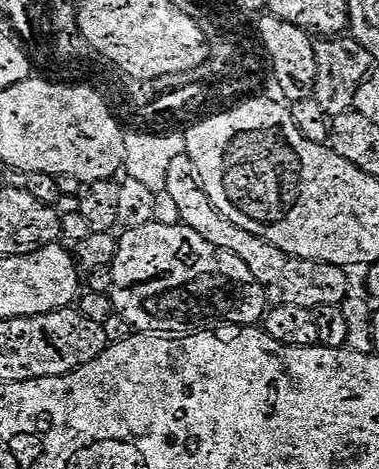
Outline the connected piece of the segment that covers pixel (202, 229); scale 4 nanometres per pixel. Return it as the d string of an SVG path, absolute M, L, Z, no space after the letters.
M183 153L171 163L166 180L166 192L171 193L179 207L179 216L184 225L195 228L199 236L203 236L211 244L220 246L222 250L234 254L242 267L252 277L256 278L260 285L266 288L272 286L293 286L297 282L297 294L295 301L303 308L316 311L319 306L340 306L341 302L349 297L350 271L343 266L327 266L324 262L306 262L292 258L291 255L282 252L278 246L272 246L265 238L255 236L223 217L213 206L207 192L197 180L193 169L193 161L189 155Z

